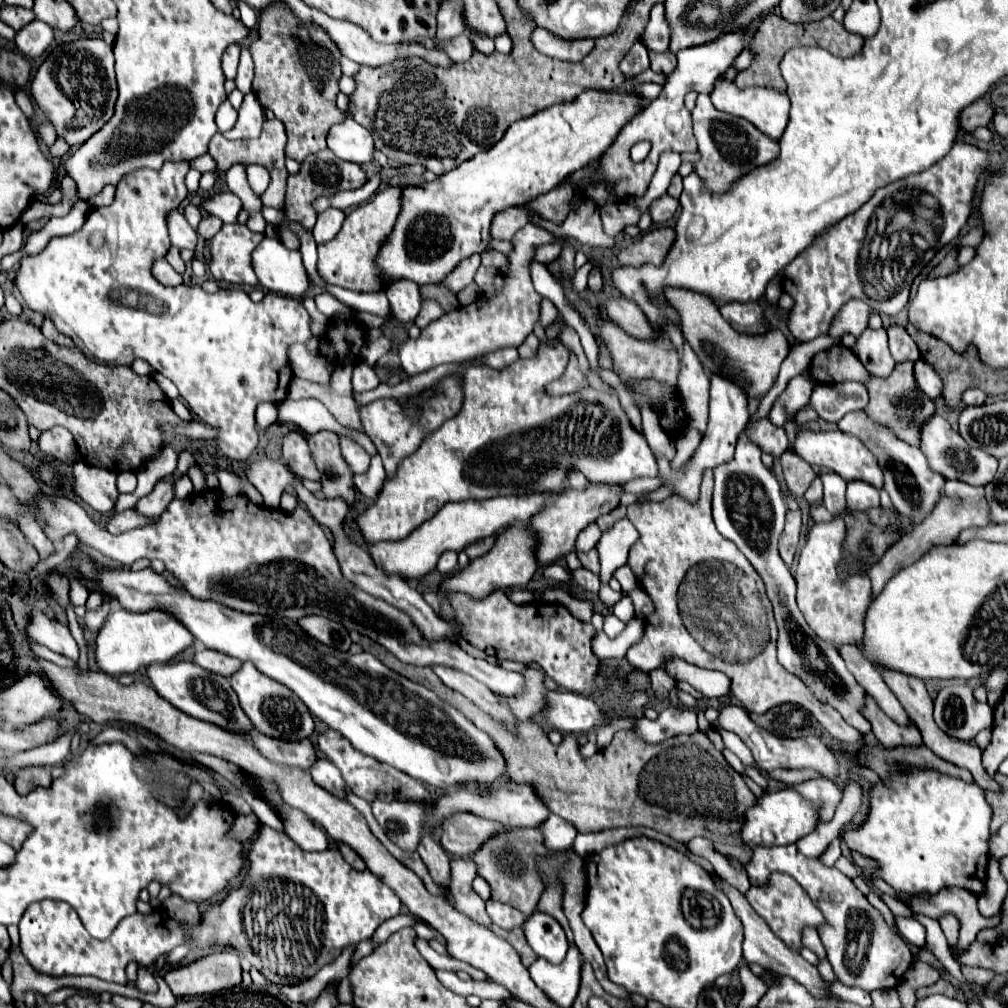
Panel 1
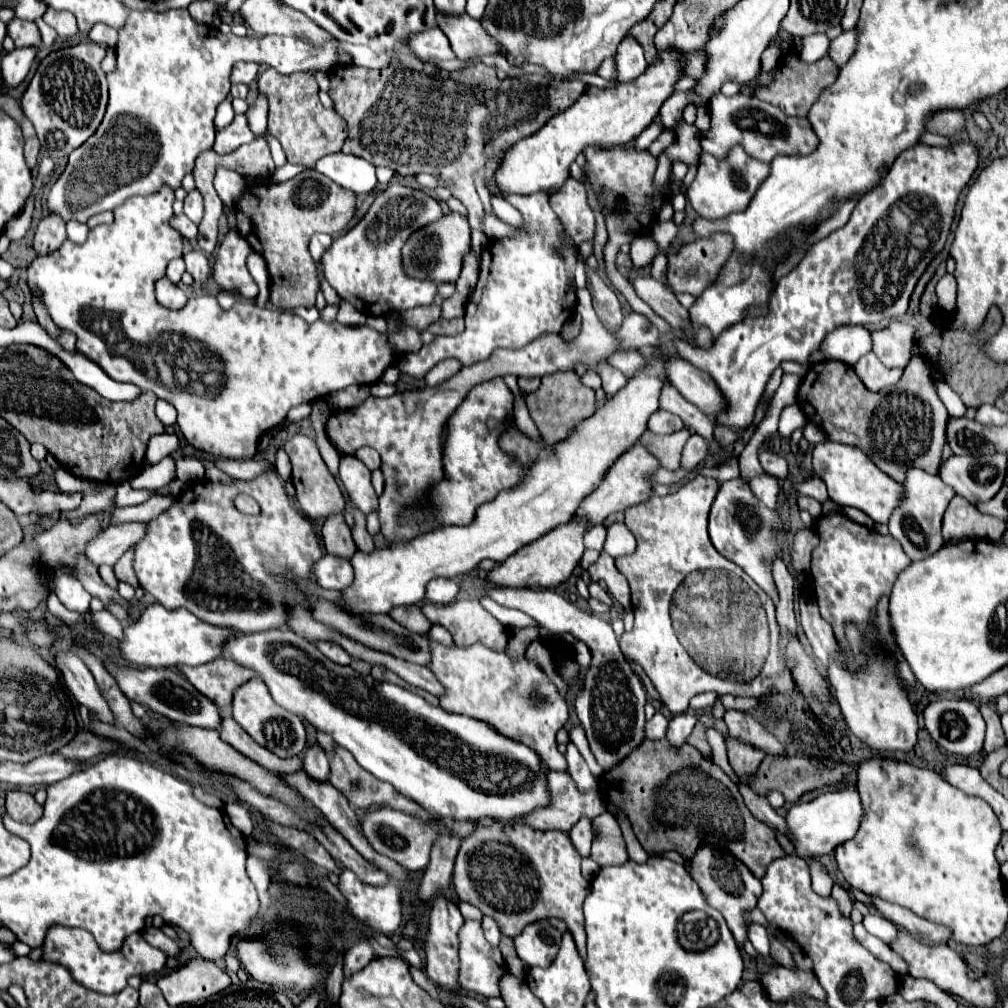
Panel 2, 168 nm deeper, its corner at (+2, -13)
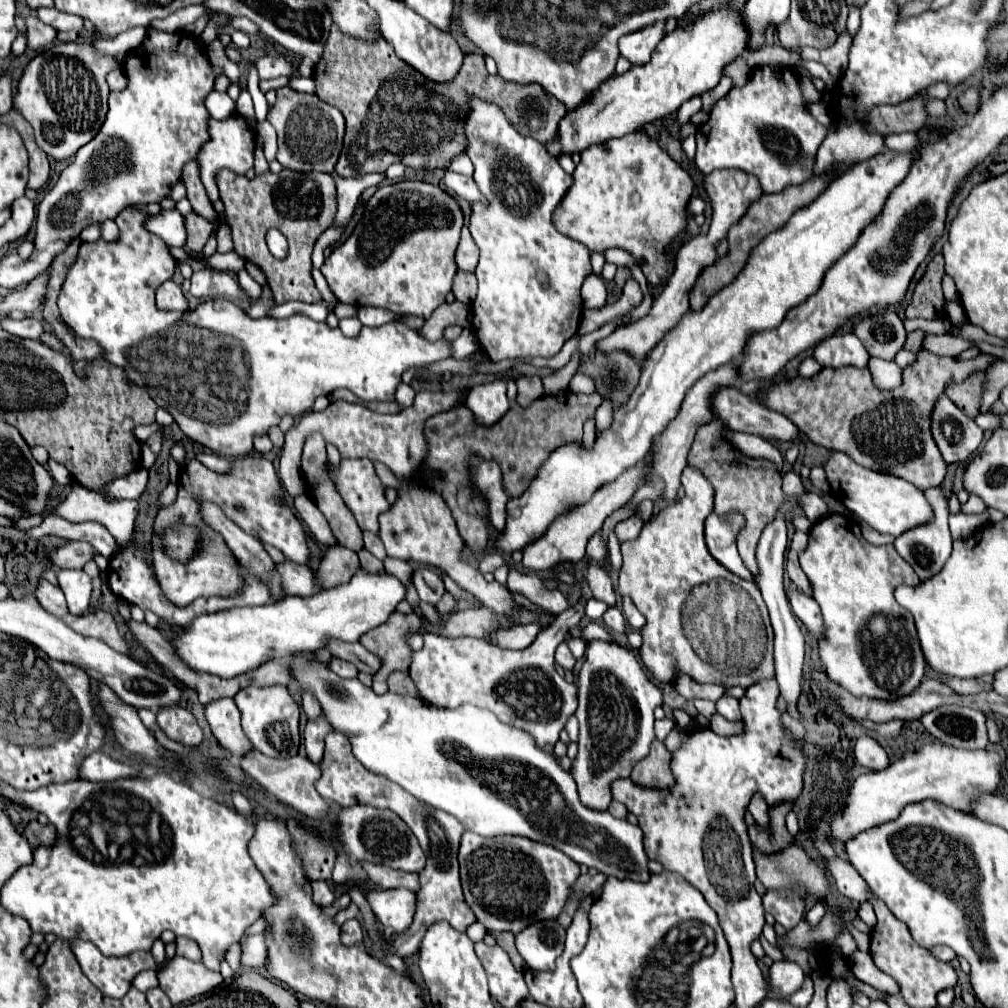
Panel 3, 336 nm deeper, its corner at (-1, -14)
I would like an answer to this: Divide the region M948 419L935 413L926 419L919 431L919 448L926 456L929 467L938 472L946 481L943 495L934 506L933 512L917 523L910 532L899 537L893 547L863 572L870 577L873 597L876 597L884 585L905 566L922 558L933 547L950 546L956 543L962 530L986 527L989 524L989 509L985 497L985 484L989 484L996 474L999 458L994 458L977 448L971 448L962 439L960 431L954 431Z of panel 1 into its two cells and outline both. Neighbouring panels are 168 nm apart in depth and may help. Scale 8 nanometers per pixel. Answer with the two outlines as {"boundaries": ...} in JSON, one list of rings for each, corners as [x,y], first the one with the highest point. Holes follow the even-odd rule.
{"boundaries":[[[[935,413],[926,419],[921,425],[919,431],[919,448],[926,456],[929,467],[938,472],[946,481],[963,481],[971,486],[982,486],[989,484],[996,474],[999,458],[994,458],[986,452],[977,448],[971,448],[968,443],[962,439],[960,431],[954,431],[950,426],[948,419],[942,418],[940,414]]],[[[963,481],[945,483],[943,495],[934,506],[933,512],[922,523],[917,523],[915,527],[911,528],[910,532],[899,537],[893,547],[888,548],[888,551],[875,564],[864,568],[863,572],[870,577],[872,583],[873,597],[882,591],[884,585],[900,569],[922,558],[933,547],[950,546],[956,543],[962,530],[986,527],[987,524],[989,524],[989,509],[985,497],[985,487],[971,486]]]]}

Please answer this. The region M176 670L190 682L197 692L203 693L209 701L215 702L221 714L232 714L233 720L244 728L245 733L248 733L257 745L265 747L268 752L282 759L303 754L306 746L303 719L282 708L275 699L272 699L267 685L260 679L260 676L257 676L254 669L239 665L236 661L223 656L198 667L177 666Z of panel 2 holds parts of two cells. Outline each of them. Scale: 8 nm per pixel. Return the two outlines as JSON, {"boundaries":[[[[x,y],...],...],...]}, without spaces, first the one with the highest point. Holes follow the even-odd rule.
{"boundaries":[[[[230,658],[215,659],[198,667],[177,666],[185,680],[209,701],[219,706],[223,715],[232,714],[233,696],[237,689],[247,681],[257,677],[254,669],[249,669]]],[[[260,676],[247,681],[236,690],[231,712],[233,720],[241,725],[241,728],[244,728],[245,733],[248,733],[257,745],[274,753],[274,756],[288,759],[303,754],[306,746],[306,730],[303,719],[282,708],[275,699],[272,699],[267,685],[260,679]]]]}

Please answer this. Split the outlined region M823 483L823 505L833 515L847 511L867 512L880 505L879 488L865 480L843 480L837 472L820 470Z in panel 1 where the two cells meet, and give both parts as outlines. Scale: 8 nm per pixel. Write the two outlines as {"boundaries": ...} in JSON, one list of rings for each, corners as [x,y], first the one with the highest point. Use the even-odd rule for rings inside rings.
{"boundaries":[[[[820,470],[823,483],[823,505],[833,515],[847,513],[846,489],[847,481],[843,480],[837,472]]],[[[849,480],[846,489],[847,511],[867,512],[880,505],[879,488],[865,480]]]]}

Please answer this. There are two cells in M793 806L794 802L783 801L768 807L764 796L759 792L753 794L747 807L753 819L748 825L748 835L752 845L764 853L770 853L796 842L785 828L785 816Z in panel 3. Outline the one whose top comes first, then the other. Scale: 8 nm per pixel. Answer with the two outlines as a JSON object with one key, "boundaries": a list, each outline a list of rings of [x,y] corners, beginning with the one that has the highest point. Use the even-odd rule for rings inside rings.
{"boundaries":[[[[759,792],[753,794],[749,801],[747,811],[752,815],[752,819],[762,825],[769,825],[768,805],[765,797]]],[[[783,801],[768,807],[769,825],[752,821],[748,825],[748,835],[751,843],[764,853],[782,850],[788,844],[796,842],[796,839],[787,832],[785,816],[793,809],[794,802]]]]}

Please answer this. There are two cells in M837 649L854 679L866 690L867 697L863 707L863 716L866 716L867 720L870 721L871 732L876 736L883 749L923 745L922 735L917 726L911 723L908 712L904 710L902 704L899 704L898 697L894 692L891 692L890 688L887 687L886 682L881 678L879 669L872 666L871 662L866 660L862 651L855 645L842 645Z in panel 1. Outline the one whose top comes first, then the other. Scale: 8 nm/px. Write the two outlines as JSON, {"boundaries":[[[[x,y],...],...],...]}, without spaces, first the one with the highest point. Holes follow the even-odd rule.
{"boundaries":[[[[842,645],[837,649],[854,679],[866,690],[867,696],[872,697],[879,708],[898,725],[911,725],[908,712],[904,710],[902,704],[899,704],[894,692],[887,687],[886,682],[881,678],[879,669],[866,660],[862,651],[855,645]]],[[[870,696],[866,697],[863,716],[870,721],[871,732],[883,749],[923,745],[922,735],[915,724],[898,725],[879,708],[877,702]]]]}

